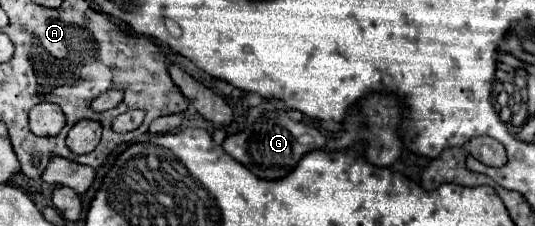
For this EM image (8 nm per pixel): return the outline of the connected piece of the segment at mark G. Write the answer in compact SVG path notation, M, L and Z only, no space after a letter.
M263 99L259 105L251 107L247 113L245 129L229 135L223 143L223 149L243 163L247 169L251 169L261 179L281 179L287 173L293 171L293 167L299 163L299 159L313 149L325 147L323 133L313 127L311 123L295 121L289 117L287 109L279 109L273 99Z

